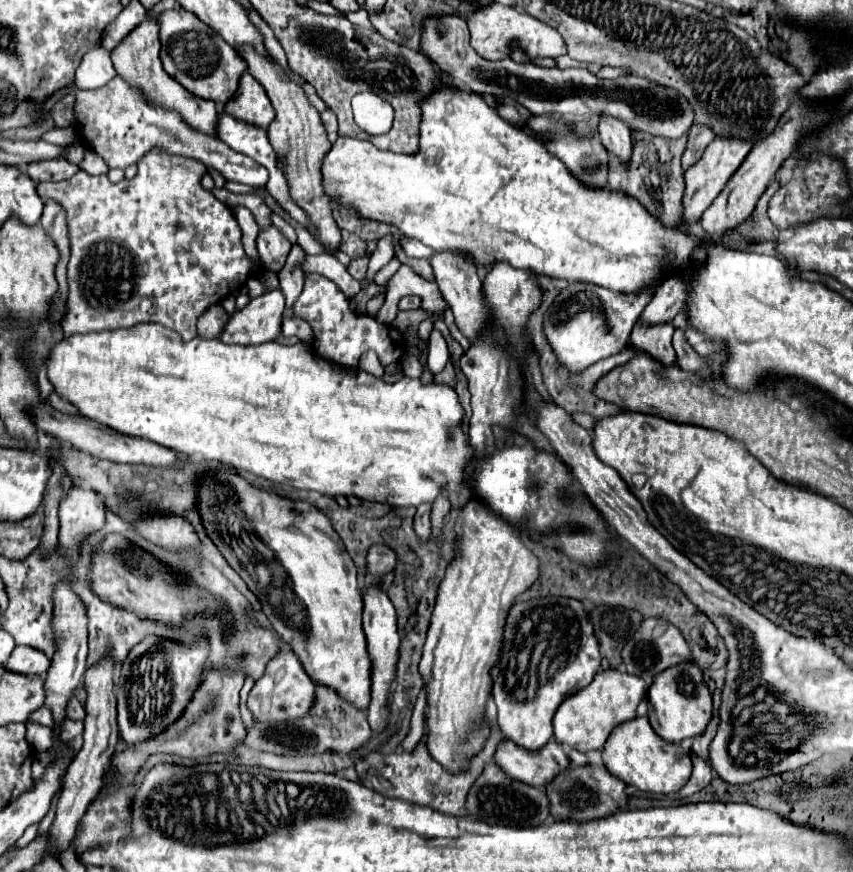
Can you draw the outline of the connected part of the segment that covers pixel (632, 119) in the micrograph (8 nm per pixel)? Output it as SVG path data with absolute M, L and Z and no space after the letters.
M444 16L444 18L430 18L426 20L424 34L422 34L422 52L442 70L454 76L454 82L462 86L464 90L476 92L476 94L496 94L500 98L512 98L518 100L522 106L526 106L532 114L560 114L570 120L576 120L580 116L588 114L606 114L612 118L620 118L626 122L632 130L640 130L652 136L662 136L662 138L682 138L690 132L694 124L694 108L688 104L688 100L674 90L672 86L662 86L650 78L640 78L640 76L618 76L614 80L600 78L586 68L542 68L530 62L514 62L512 58L506 58L504 62L488 62L480 58L470 42L468 42L468 24L460 16Z

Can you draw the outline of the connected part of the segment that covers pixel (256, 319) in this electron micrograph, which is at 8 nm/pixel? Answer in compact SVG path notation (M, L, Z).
M272 290L230 316L230 324L220 336L226 344L264 344L274 340L282 328L284 314L284 294L282 290Z

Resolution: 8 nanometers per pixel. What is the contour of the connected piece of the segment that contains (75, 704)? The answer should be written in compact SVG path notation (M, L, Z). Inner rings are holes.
M72 697L66 708L67 717L72 720L83 721L86 712L84 712L84 706L80 704L80 701L76 697Z

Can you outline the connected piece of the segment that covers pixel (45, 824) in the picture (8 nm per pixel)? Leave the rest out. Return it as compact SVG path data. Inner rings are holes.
M59 794L56 796L56 798L54 798L48 814L39 823L38 835L44 835L49 830L49 827L55 818L58 796Z

